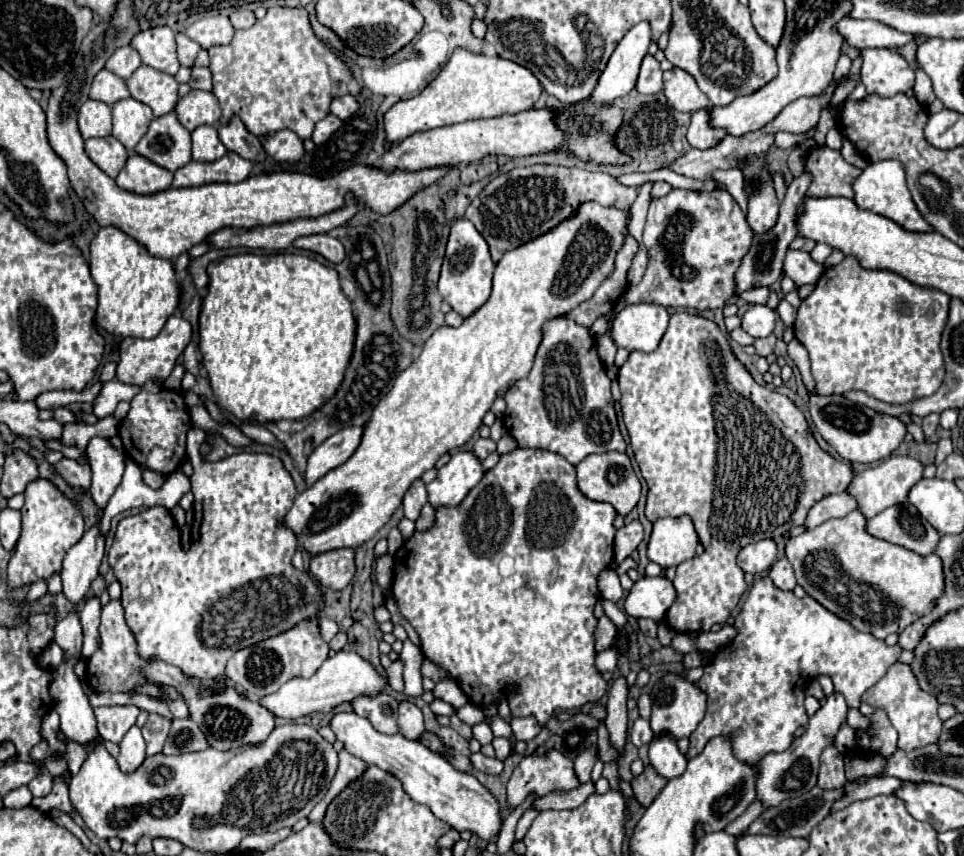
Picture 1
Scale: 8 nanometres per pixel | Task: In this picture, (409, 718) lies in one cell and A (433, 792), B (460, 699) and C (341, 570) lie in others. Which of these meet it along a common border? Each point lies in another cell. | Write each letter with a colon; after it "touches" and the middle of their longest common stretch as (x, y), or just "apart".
A: touches (407, 737)
B: apart
C: apart

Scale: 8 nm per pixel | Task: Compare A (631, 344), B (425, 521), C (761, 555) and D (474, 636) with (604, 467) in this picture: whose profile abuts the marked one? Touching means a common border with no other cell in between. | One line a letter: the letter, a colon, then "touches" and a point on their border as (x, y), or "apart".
A: apart
B: apart
C: apart
D: touches (588, 497)

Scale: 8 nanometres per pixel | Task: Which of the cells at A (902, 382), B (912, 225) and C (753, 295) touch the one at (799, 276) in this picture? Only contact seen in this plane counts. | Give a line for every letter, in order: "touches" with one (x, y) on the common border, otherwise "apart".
A: touches (820, 276)
B: apart
C: apart

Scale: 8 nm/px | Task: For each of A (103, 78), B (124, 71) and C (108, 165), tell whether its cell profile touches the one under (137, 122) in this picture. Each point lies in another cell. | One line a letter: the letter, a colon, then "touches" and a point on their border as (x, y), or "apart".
A: touches (120, 99)
B: apart
C: touches (121, 143)

